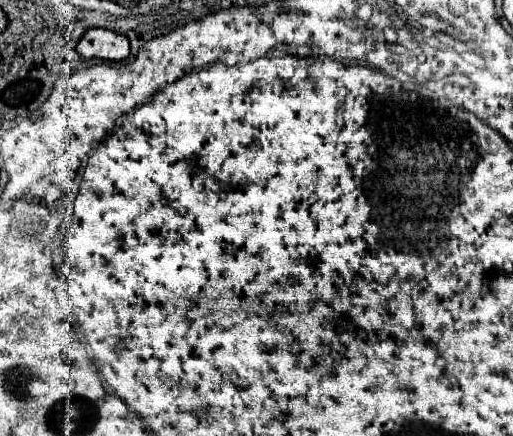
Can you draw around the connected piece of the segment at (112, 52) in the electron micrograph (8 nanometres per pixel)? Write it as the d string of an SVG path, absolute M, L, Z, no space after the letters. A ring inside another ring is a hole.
M90 28L78 42L78 54L82 58L100 58L100 60L124 60L130 54L128 38L104 28Z

